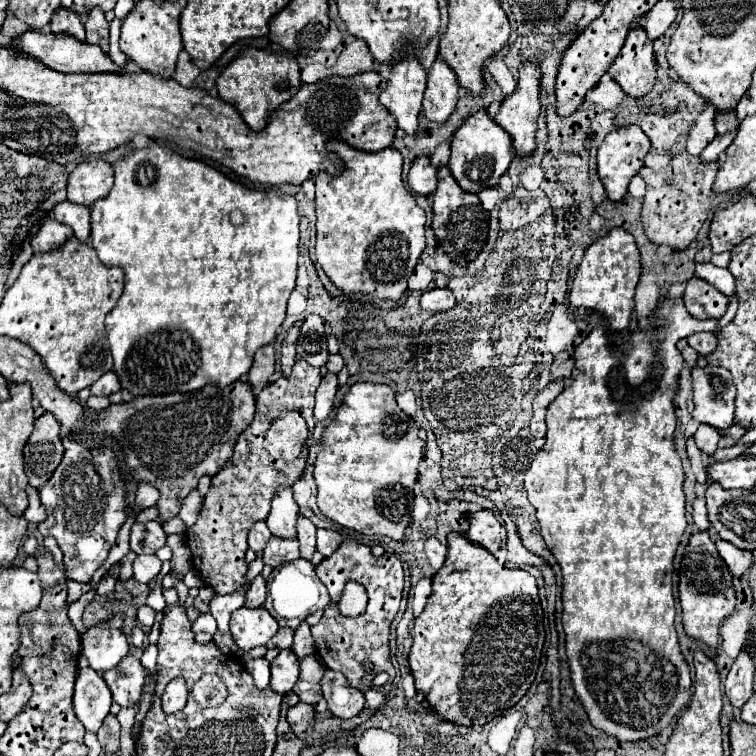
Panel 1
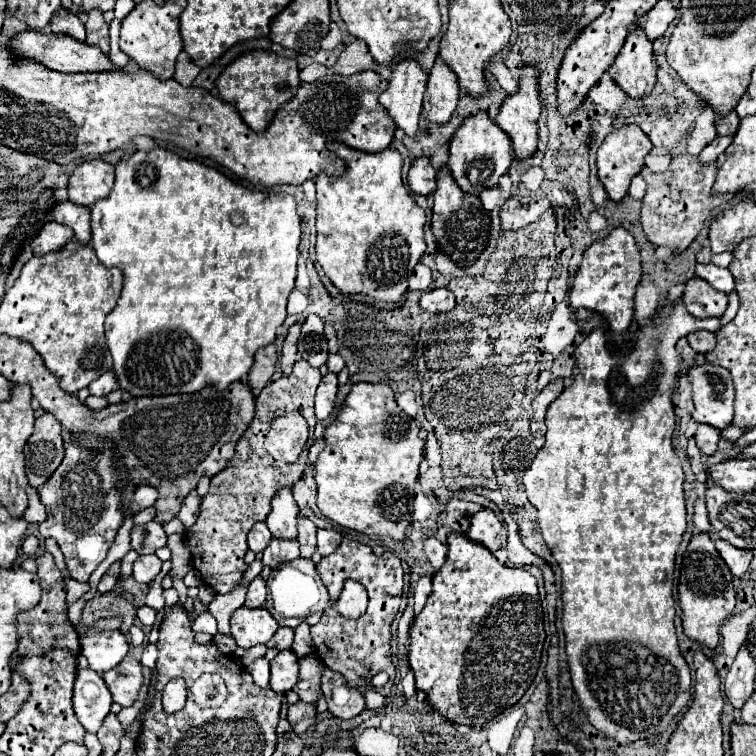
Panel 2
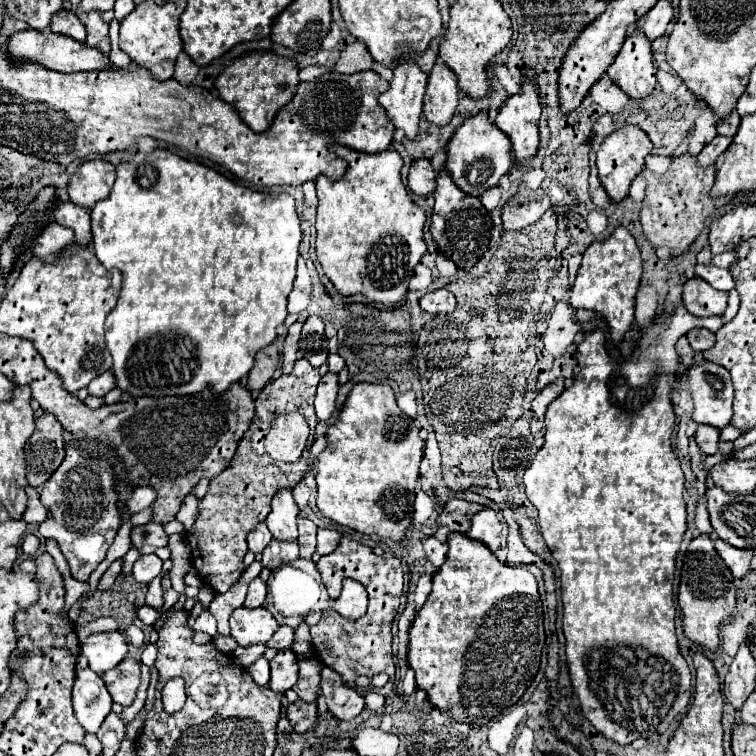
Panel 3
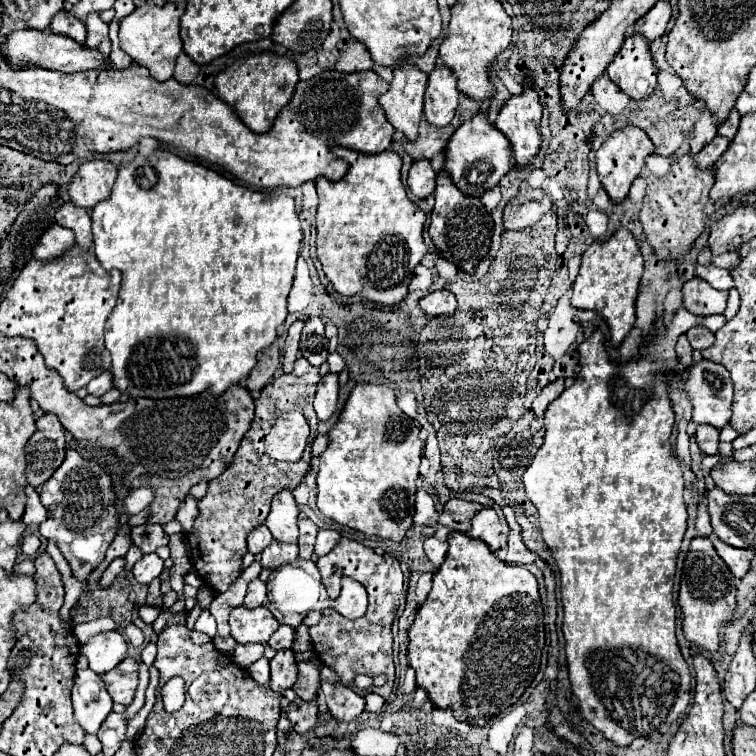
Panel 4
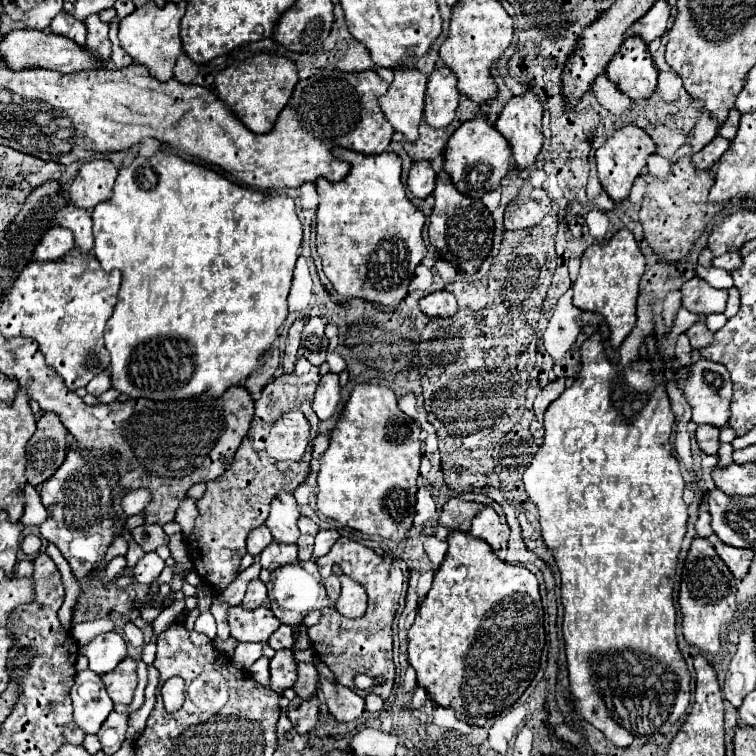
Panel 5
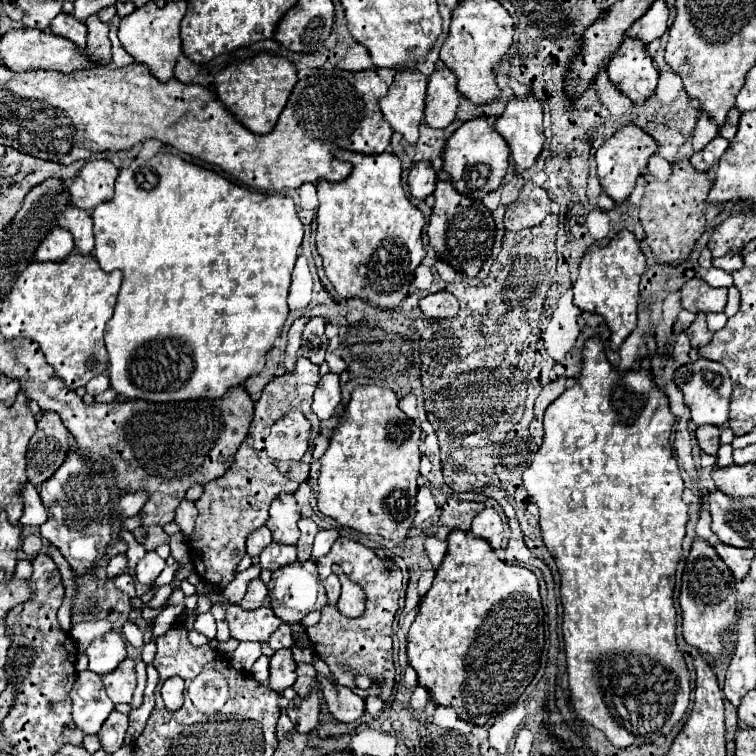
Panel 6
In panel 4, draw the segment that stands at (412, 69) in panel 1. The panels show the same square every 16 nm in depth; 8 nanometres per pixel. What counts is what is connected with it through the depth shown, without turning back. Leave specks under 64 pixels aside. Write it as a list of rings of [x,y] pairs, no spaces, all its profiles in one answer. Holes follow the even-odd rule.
[[[402,64],[394,68],[394,80],[386,94],[382,94],[380,106],[396,130],[402,130],[408,140],[418,136],[418,122],[422,118],[422,98],[428,76],[414,64]]]

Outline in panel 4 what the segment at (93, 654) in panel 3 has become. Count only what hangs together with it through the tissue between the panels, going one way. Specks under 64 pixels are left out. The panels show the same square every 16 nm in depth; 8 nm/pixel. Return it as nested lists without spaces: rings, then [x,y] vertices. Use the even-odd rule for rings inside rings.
[[[116,630],[96,634],[82,646],[82,654],[88,658],[90,670],[96,674],[106,674],[108,670],[116,668],[126,658],[126,650],[126,640]]]

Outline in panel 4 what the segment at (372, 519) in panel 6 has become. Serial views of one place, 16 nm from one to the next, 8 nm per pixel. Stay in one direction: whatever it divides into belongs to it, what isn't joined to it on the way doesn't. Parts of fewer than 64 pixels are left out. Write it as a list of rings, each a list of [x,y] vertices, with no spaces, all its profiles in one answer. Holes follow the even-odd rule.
[[[356,384],[340,412],[338,422],[328,430],[328,448],[318,456],[318,510],[348,528],[362,534],[376,534],[400,542],[412,526],[418,466],[424,442],[418,438],[420,428],[398,406],[392,388],[378,384]]]

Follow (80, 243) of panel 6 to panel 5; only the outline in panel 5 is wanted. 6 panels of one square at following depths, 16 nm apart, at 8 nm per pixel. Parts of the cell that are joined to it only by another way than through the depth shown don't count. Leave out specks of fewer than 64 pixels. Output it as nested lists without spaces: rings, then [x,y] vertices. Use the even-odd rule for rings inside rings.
[[[66,204],[60,214],[56,214],[56,222],[68,230],[74,232],[74,240],[76,246],[82,252],[88,252],[94,246],[94,238],[92,238],[92,220],[90,220],[90,212],[84,208],[78,208],[74,204]]]

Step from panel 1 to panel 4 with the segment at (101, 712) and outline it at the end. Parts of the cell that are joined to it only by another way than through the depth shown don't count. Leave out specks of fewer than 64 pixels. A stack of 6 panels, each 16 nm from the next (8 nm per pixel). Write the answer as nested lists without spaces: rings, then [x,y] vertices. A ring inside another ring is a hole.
[[[90,668],[76,672],[72,702],[74,702],[74,718],[88,734],[96,734],[100,724],[112,710],[112,698],[102,678]]]

